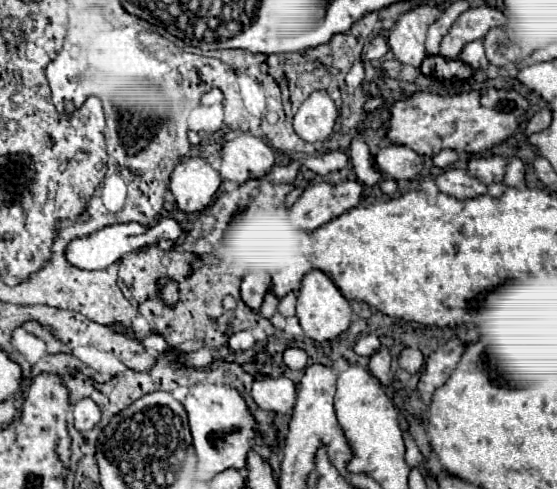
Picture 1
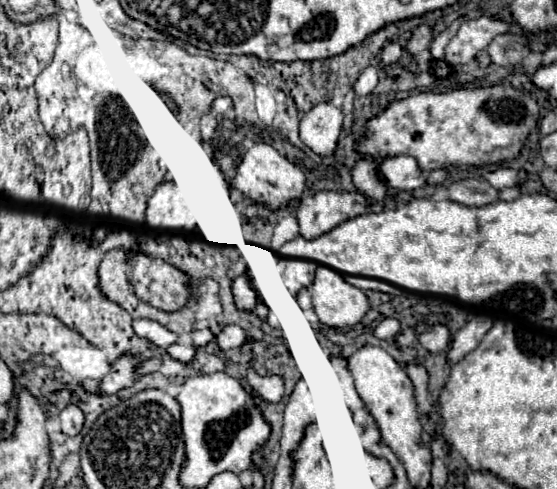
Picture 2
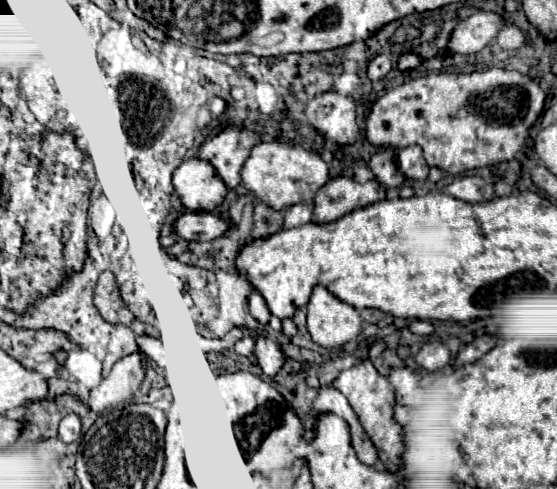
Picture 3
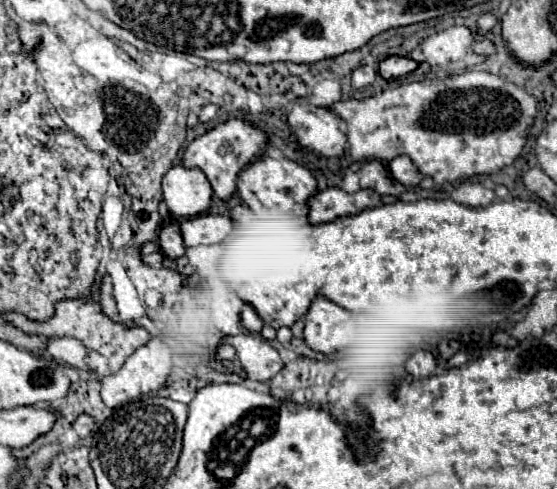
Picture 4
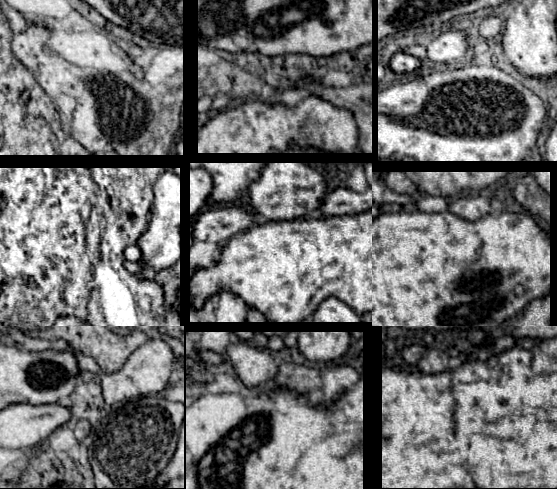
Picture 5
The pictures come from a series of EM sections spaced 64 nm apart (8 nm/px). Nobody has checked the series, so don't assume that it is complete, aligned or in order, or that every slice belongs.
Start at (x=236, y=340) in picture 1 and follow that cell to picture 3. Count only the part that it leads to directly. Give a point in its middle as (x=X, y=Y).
(x=244, y=347)

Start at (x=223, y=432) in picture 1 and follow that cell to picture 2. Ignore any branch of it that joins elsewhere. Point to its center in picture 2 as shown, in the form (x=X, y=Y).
(x=224, y=430)

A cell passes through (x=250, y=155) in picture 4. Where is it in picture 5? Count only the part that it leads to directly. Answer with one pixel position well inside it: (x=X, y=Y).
(x=238, y=141)

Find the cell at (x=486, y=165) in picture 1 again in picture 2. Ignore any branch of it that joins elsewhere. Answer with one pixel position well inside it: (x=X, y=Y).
(x=504, y=177)

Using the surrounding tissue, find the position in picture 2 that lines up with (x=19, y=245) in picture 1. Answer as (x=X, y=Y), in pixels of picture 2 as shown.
(x=10, y=228)

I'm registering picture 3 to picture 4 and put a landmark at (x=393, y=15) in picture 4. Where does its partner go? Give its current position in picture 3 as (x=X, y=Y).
(x=413, y=6)

